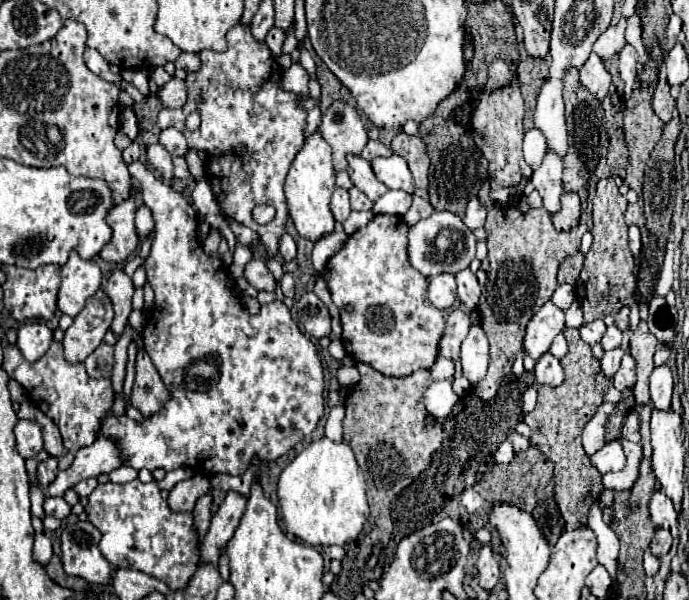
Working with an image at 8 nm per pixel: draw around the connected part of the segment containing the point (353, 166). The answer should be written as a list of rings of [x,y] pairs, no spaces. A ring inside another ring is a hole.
[[[348,156],[348,174],[350,174],[350,180],[354,182],[354,186],[364,192],[372,202],[378,200],[388,188],[378,182],[378,178],[374,176],[372,172],[372,166],[368,160],[360,158],[360,156]]]

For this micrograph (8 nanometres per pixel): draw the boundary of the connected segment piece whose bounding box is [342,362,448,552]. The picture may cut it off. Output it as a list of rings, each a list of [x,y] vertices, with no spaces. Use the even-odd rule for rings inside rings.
[[[356,362],[356,368],[360,372],[360,382],[348,392],[346,416],[342,424],[344,438],[354,450],[356,462],[360,464],[368,484],[370,514],[376,524],[370,552],[382,552],[392,536],[390,502],[406,486],[410,486],[422,470],[428,468],[432,454],[440,450],[442,442],[448,438],[448,430],[440,422],[434,426],[424,426],[430,416],[424,408],[424,392],[432,384],[428,370],[418,370],[404,378],[386,378],[364,362]]]

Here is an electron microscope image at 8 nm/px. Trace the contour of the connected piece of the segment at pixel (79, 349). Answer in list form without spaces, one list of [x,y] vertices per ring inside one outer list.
[[[98,290],[94,296],[86,300],[86,306],[74,318],[74,324],[64,332],[62,346],[66,362],[84,362],[86,356],[92,354],[96,346],[102,342],[104,334],[112,324],[112,318],[114,312],[110,298],[102,290]]]

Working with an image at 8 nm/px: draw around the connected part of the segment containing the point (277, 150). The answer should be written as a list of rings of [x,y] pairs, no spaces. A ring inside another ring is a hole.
[[[238,22],[230,32],[226,34],[228,50],[226,52],[214,52],[214,50],[202,50],[200,56],[200,70],[186,72],[186,86],[188,86],[188,98],[182,108],[164,108],[158,112],[158,128],[164,130],[168,126],[178,128],[188,142],[188,148],[204,150],[208,154],[206,158],[206,180],[212,184],[212,192],[216,202],[220,204],[220,212],[226,220],[236,220],[260,234],[262,246],[266,250],[266,256],[278,254],[278,244],[282,234],[286,232],[286,220],[288,220],[288,208],[284,200],[284,178],[290,170],[290,164],[296,156],[296,152],[304,144],[304,128],[306,128],[306,110],[302,108],[302,100],[308,96],[300,96],[294,92],[286,92],[282,88],[282,68],[272,58],[268,46],[264,40],[254,40],[250,26]],[[198,110],[200,112],[200,128],[188,130],[186,128],[186,116]],[[258,204],[270,204],[276,208],[276,218],[268,224],[256,224],[252,220],[252,210]]]

